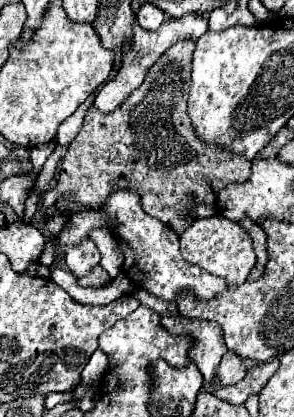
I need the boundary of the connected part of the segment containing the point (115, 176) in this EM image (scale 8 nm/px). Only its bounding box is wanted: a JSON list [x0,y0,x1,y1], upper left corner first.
[40,40,250,234]

